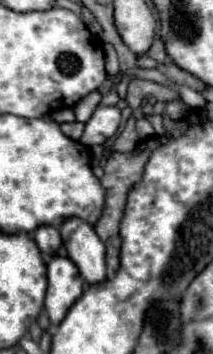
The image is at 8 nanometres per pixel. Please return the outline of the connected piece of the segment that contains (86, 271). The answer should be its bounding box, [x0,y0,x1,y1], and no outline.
[60,219,106,285]

